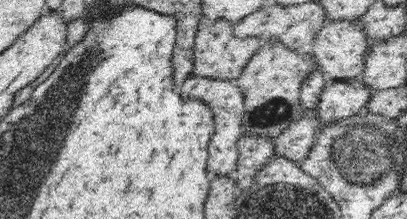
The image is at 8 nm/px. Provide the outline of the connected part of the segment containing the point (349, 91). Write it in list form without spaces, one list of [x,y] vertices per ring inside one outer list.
[[[362,77],[352,78],[351,80],[332,80],[325,84],[323,94],[321,95],[321,102],[319,103],[317,111],[321,121],[320,127],[333,123],[335,120],[353,117],[367,109],[369,101],[375,90],[369,88]]]

